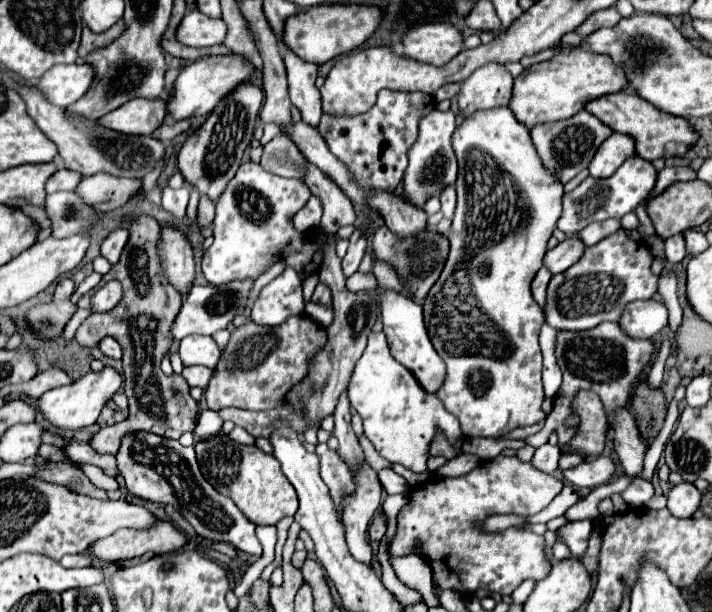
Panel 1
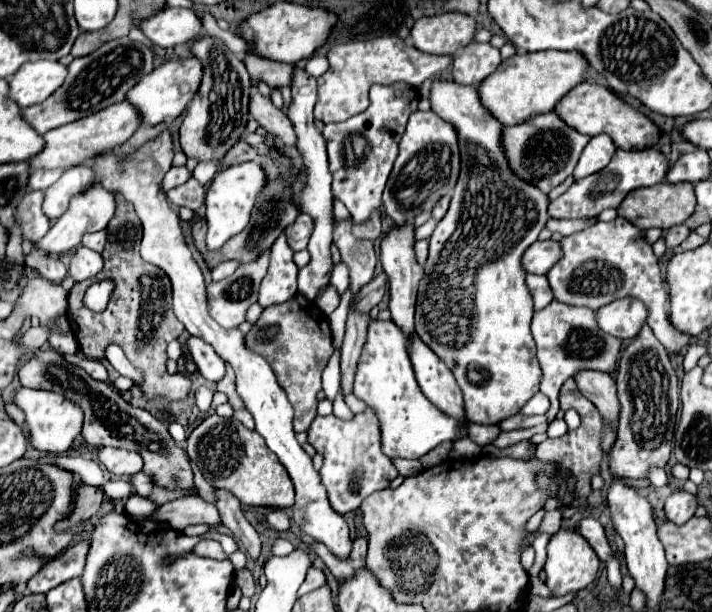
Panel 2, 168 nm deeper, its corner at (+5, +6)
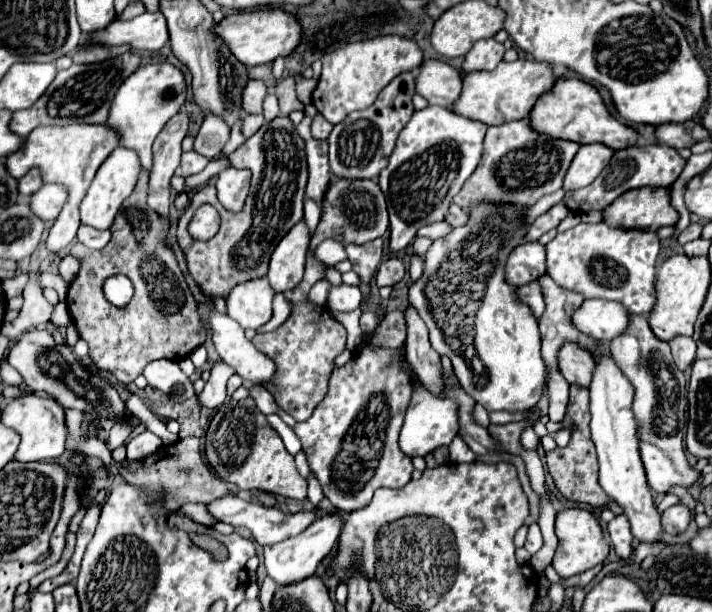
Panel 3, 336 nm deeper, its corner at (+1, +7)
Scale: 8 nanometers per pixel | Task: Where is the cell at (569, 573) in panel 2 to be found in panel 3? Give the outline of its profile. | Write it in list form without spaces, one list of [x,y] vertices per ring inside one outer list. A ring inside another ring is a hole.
[[[583,508],[561,510],[555,520],[555,534],[559,538],[559,546],[551,566],[557,570],[561,578],[571,578],[575,574],[583,574],[585,570],[591,570],[597,564],[603,564],[609,554],[609,542],[605,540],[597,518]]]

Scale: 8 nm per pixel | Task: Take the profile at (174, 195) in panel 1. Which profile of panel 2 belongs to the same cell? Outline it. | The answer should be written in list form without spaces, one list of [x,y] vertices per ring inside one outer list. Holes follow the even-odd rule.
[[[185,165],[183,167],[173,167],[163,179],[163,191],[169,191],[169,189],[181,185],[181,183],[187,183],[189,177],[191,177],[191,171]]]

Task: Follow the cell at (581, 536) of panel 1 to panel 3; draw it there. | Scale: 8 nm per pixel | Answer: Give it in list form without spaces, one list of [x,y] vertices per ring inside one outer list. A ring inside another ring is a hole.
[[[621,514],[621,516],[615,516],[609,526],[609,540],[611,540],[611,546],[615,550],[615,554],[619,558],[629,558],[631,554],[631,542],[633,542],[633,536],[631,536],[631,530],[629,530],[629,522],[627,518]]]

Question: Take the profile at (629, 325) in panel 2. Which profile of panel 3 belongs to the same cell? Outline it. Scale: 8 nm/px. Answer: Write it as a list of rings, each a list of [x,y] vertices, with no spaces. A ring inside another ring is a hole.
[[[585,300],[573,314],[573,324],[595,340],[609,342],[619,332],[625,332],[629,320],[627,308],[611,300]]]

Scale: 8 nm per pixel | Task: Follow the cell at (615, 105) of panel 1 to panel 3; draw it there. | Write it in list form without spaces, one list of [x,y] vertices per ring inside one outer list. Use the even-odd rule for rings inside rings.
[[[561,78],[557,80],[557,84],[543,94],[535,108],[529,114],[531,126],[537,132],[555,136],[555,138],[565,138],[565,140],[573,140],[579,144],[591,144],[591,142],[603,142],[613,150],[621,150],[621,148],[629,148],[635,146],[635,142],[639,140],[639,132],[633,130],[631,126],[619,122],[607,108],[603,96],[599,94],[599,90],[595,86],[591,86],[585,80],[579,78]]]

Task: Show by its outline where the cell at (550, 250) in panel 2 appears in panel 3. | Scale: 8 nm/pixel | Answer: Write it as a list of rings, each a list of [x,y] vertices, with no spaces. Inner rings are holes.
[[[525,242],[511,252],[507,260],[507,280],[515,286],[529,284],[547,272],[545,246],[541,242]]]

